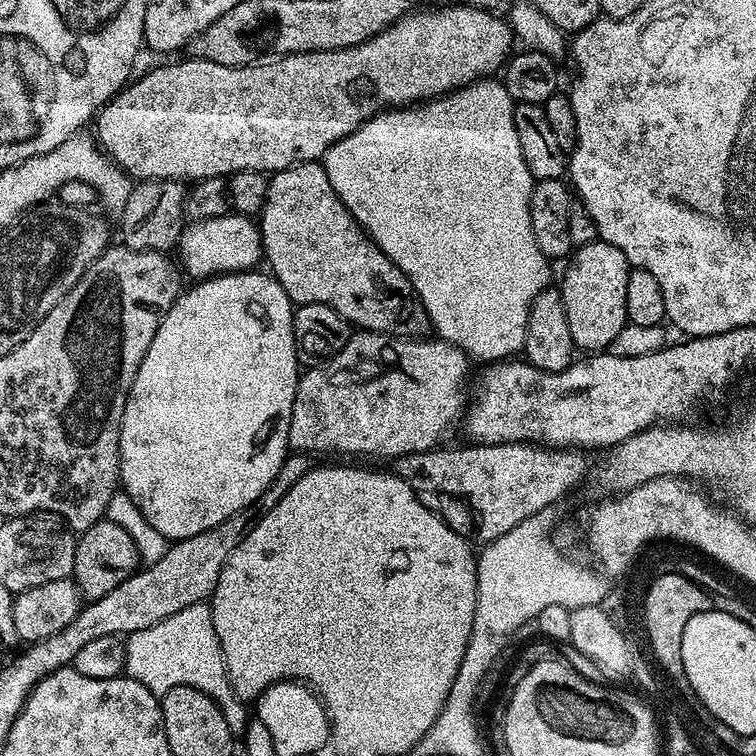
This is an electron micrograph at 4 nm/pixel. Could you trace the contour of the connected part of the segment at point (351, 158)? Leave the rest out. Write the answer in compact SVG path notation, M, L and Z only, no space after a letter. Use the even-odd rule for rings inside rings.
M499 79L475 80L464 88L457 88L435 100L421 102L415 106L385 110L372 116L358 126L346 138L334 142L324 151L322 163L330 178L330 186L338 198L350 210L350 214L360 223L368 237L392 259L414 286L416 297L422 302L430 321L430 328L439 339L453 344L473 361L499 362L515 357L524 347L528 311L539 292L549 287L552 276L550 261L538 250L534 242L534 230L530 226L530 198L534 183L530 170L522 158L522 142L518 142L518 130L514 126L514 101L506 86Z

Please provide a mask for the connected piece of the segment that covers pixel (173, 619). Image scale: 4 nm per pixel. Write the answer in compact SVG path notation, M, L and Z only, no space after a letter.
M209 603L186 606L154 626L129 633L125 639L124 662L125 673L158 698L166 695L174 686L188 685L202 690L219 705L234 736L243 735L248 727L250 714L246 712L247 705L233 692Z

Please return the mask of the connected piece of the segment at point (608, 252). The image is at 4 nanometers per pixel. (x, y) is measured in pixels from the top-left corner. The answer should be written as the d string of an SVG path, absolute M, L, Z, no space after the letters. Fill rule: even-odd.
M598 238L589 244L579 245L571 253L567 264L564 281L559 281L558 287L566 306L566 322L570 322L573 345L577 349L585 348L585 353L588 354L599 354L611 349L614 338L618 338L618 334L628 323L626 282L630 265L626 254L622 254L618 246L610 246L605 240Z

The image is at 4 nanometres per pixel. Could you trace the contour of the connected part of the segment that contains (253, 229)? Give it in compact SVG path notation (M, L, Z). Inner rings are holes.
M225 214L209 220L192 220L181 231L179 250L179 263L187 275L189 272L190 275L196 276L192 278L220 276L224 272L246 272L255 269L259 265L256 263L261 263L262 260L257 221L239 214Z

